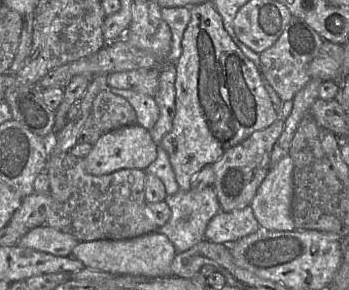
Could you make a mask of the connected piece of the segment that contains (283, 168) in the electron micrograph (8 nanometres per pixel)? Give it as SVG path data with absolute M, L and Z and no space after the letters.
M288 154L271 167L250 204L261 229L292 231L293 160Z

